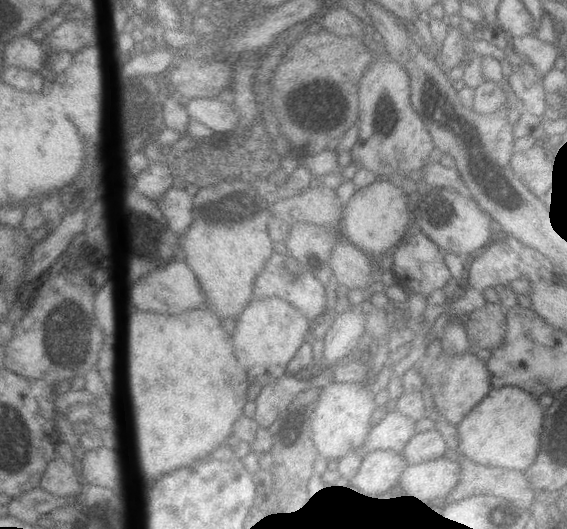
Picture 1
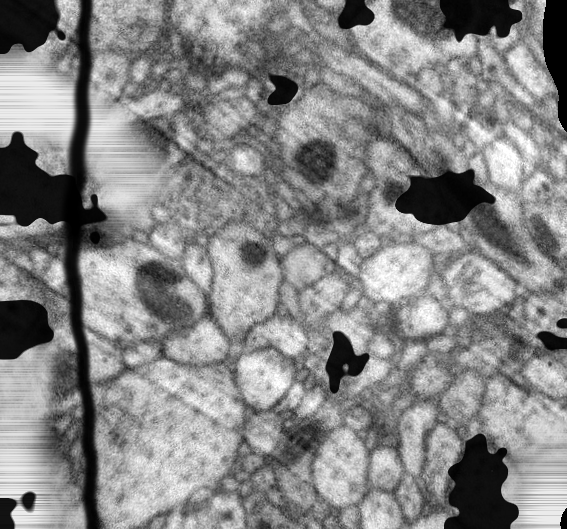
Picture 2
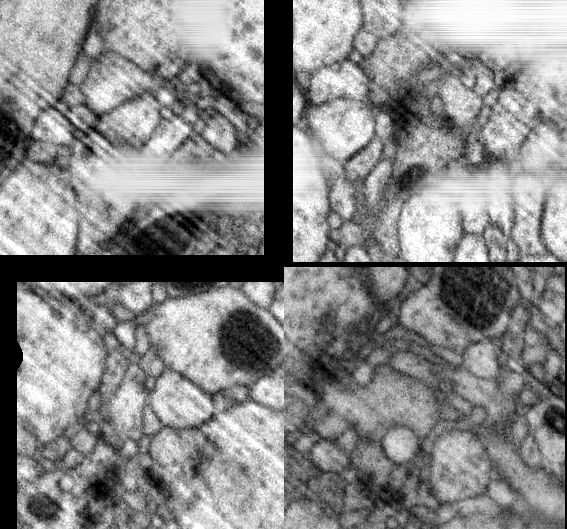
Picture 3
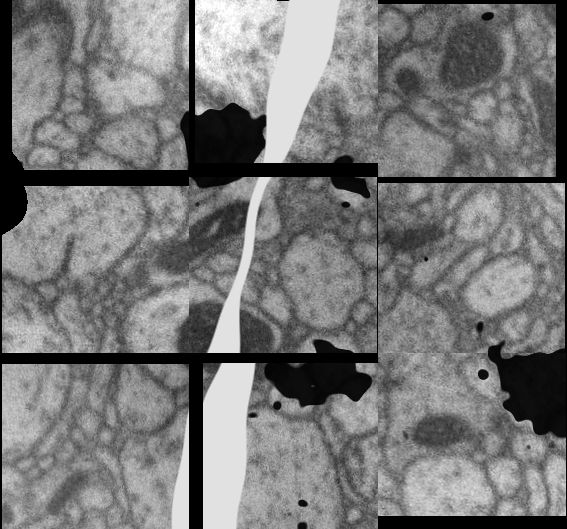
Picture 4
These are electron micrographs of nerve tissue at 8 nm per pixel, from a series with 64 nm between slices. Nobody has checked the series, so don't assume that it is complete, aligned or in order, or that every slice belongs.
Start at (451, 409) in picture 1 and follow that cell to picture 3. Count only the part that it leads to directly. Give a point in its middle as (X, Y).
(529, 195)

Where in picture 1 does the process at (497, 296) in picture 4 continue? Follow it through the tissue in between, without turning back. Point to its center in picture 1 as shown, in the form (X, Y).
(377, 218)

